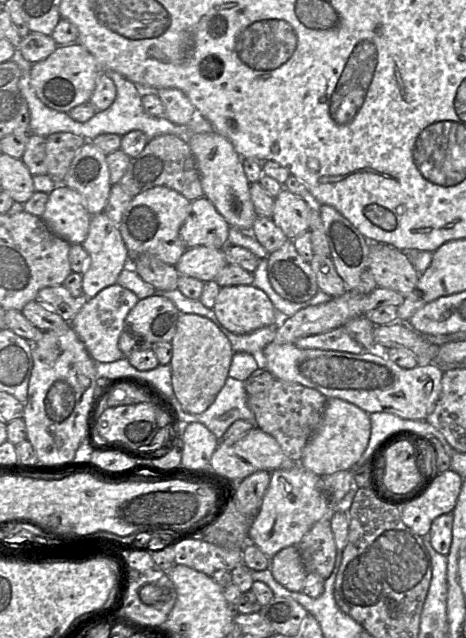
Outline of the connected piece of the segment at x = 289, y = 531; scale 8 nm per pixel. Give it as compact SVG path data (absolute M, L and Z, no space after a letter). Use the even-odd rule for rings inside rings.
M299 462L290 469L274 470L262 504L251 519L249 542L271 560L283 548L298 545L316 522L329 517L331 513L332 506L326 498L322 477L307 470Z

